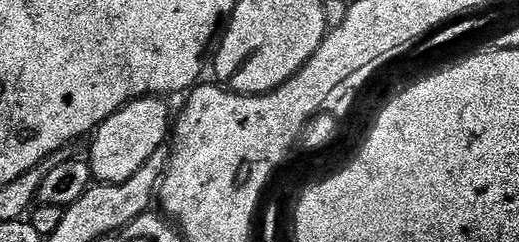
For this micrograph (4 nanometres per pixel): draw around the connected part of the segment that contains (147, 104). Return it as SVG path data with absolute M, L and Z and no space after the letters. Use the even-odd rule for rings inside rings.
M144 95L142 99L132 99L113 117L109 117L100 127L95 128L90 136L91 178L95 183L120 183L129 181L157 149L168 142L173 131L173 111L167 108L168 100L158 95Z

